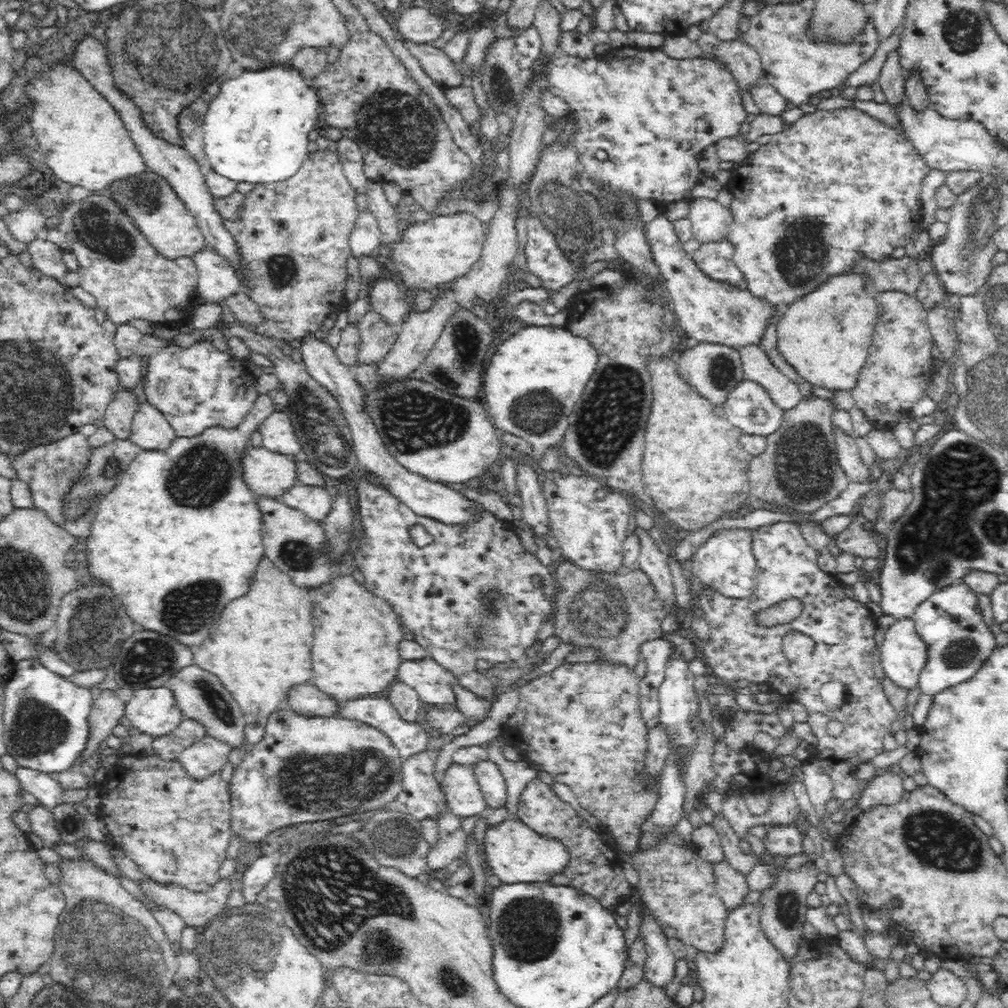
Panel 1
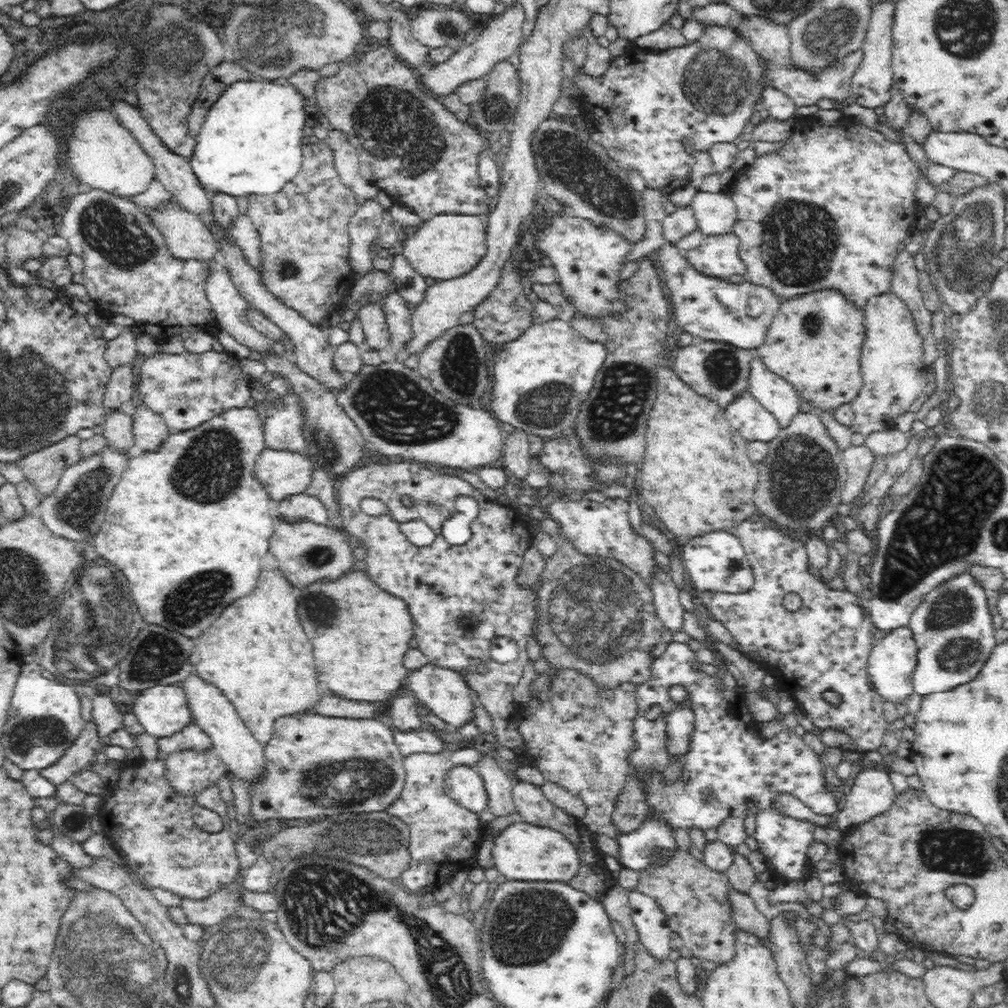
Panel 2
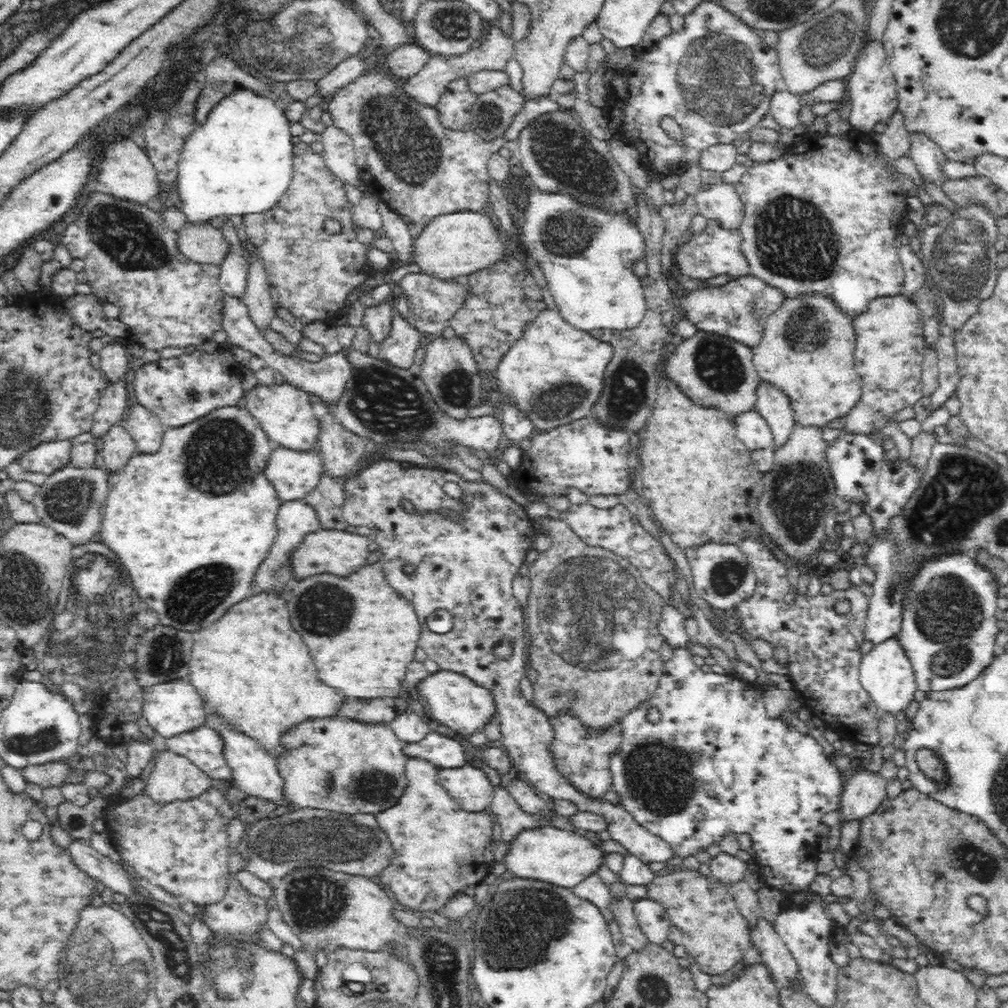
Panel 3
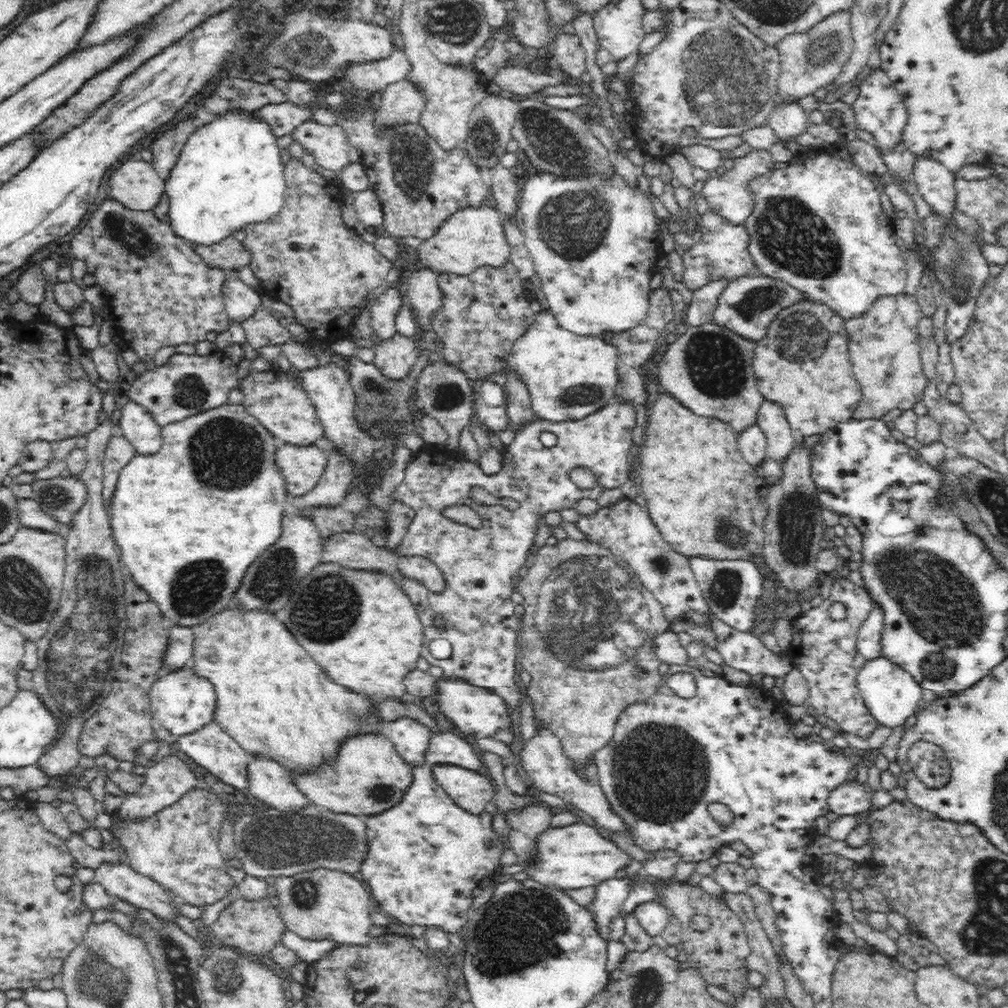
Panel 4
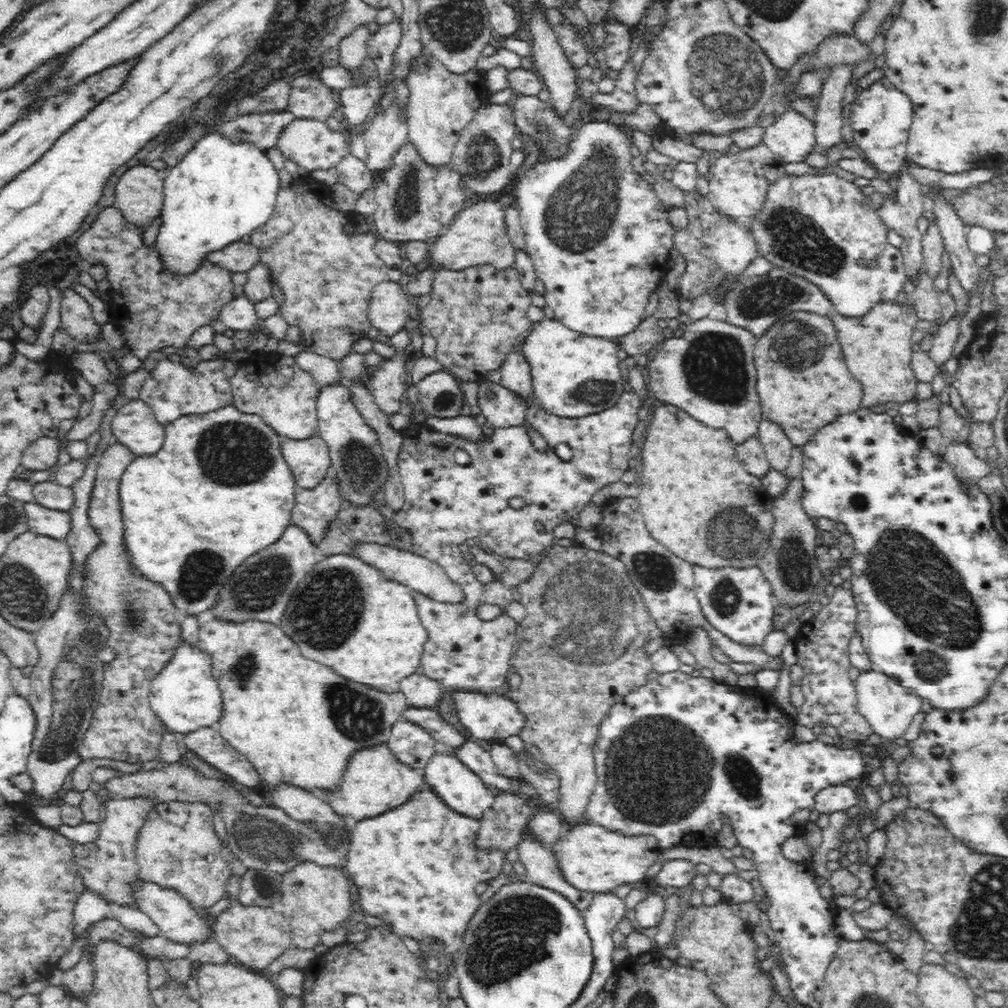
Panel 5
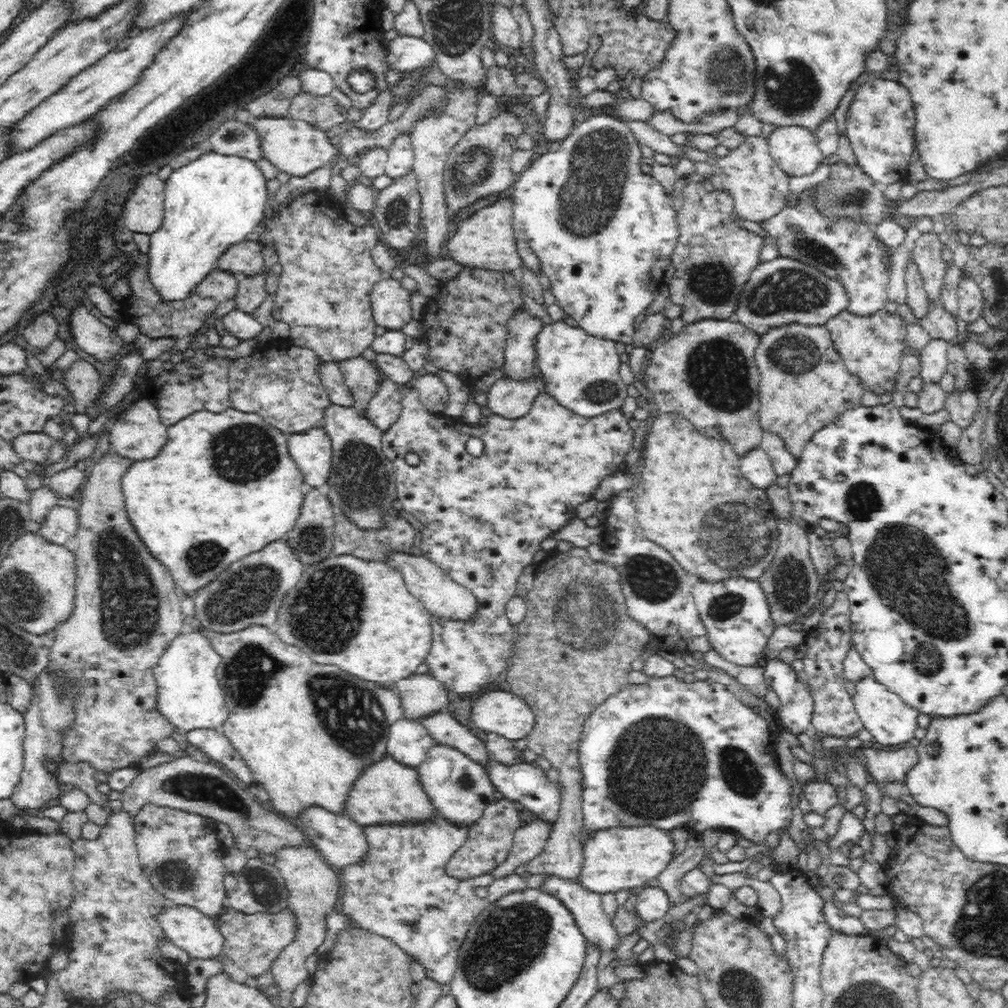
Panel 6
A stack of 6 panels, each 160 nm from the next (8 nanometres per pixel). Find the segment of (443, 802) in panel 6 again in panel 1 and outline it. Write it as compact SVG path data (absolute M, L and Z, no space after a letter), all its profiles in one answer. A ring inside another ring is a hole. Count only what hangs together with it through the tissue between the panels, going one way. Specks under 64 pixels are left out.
M451 762L445 771L443 782L447 787L447 806L450 806L452 812L467 817L480 814L486 808L484 793L470 764Z

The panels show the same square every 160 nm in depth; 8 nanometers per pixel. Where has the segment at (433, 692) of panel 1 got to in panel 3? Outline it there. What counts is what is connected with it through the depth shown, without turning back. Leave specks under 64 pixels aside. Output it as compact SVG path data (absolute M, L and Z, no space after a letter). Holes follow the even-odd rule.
M437 671L417 682L411 693L420 692L420 696L430 704L432 718L456 730L467 738L473 732L482 731L483 726L493 718L495 701L490 691L478 686L472 679L452 671Z

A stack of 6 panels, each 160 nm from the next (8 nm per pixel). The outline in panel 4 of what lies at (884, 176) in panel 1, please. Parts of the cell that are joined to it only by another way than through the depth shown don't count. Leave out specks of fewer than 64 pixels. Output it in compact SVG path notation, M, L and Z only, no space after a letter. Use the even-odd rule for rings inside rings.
M836 144L818 152L804 151L788 166L757 174L747 182L754 208L742 226L749 236L748 251L755 267L766 278L779 280L795 288L806 299L824 303L845 319L863 315L881 296L905 291L907 266L898 247L898 236L880 206L880 190L874 186L876 174L868 174L852 158L842 158Z

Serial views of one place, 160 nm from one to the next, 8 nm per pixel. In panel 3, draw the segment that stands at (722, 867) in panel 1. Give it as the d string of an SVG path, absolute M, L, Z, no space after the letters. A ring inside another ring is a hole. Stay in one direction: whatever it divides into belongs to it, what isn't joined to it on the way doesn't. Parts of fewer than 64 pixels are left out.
M760 915L756 928L750 926L749 938L751 946L761 955L777 984L790 986L794 978L799 976L798 963L776 932L773 922Z

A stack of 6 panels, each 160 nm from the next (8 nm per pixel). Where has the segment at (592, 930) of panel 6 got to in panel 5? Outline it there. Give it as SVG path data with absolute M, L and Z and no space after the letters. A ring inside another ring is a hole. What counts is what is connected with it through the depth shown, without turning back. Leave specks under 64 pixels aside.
M526 828L515 848L518 850L518 860L524 864L525 880L562 893L562 896L570 900L572 905L581 912L590 906L593 893L579 891L563 879L562 873L555 862L551 847L538 839L538 836L528 832Z

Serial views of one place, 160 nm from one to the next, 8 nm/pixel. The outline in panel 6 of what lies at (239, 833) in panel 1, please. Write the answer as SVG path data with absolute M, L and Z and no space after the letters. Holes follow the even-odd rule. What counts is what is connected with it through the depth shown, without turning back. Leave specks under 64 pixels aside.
M390 754L366 765L352 783L344 805L344 814L362 827L375 824L422 821L435 814L430 797L423 789L418 771L398 762Z

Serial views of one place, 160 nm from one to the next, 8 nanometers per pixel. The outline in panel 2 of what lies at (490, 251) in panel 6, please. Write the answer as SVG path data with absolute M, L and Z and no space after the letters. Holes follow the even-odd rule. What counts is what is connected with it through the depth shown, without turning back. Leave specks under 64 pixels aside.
M441 214L434 216L433 219L426 219L421 222L416 227L416 230L412 232L412 234L408 234L406 237L406 240L401 240L402 245L404 248L402 248L402 256L406 258L406 262L408 262L408 266L418 274L418 276L423 276L423 278L433 278L436 281L443 281L443 280L450 280L459 276L462 276L463 274L466 274L467 272L470 272L474 266L476 266L476 263L484 256L484 253L486 253L486 237L485 237L485 225L484 225L484 217L481 217L479 215L463 215L463 214Z

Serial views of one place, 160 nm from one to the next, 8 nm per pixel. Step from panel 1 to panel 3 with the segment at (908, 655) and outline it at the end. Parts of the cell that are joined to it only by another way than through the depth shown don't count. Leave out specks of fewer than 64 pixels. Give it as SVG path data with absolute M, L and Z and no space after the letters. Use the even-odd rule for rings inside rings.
M898 636L887 638L863 654L859 671L862 686L870 693L870 697L881 712L895 715L898 712L911 711L917 686L915 685L913 666L904 647L900 644Z

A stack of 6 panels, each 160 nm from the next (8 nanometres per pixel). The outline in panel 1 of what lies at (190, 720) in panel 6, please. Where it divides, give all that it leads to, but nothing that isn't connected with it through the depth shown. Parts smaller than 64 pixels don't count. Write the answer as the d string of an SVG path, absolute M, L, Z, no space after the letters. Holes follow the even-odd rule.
M167 686L130 692L125 702L125 716L131 728L153 737L168 734L184 718Z

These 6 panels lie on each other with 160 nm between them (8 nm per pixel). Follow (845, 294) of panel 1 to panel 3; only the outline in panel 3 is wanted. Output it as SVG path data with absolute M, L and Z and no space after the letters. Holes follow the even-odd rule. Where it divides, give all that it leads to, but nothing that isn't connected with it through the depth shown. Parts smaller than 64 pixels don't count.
M819 292L784 299L779 309L765 322L762 340L752 348L754 366L760 378L780 387L792 401L796 423L803 426L826 426L835 418L844 417L860 400L862 378L858 378L854 364L856 332L848 312L843 311L828 296Z

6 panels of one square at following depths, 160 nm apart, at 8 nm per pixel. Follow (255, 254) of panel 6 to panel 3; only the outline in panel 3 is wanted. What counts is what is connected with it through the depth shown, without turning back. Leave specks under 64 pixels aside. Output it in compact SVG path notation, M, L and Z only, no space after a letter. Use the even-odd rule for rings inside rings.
M187 220L178 230L178 251L198 264L218 265L228 254L228 243L210 222Z

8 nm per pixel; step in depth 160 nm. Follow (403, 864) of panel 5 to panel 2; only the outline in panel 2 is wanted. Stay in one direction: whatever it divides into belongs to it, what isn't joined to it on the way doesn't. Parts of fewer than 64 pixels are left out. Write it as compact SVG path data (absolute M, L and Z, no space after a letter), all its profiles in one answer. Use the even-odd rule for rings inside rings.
M478 744L460 747L458 750L442 749L438 752L421 752L403 757L405 785L401 795L386 811L410 825L410 853L413 863L399 880L411 891L423 893L434 890L443 884L438 883L440 880L448 880L448 874L456 866L471 870L472 863L468 862L474 858L484 841L485 823L476 813L456 805L447 796L443 785L446 784L446 773L451 768L460 765L475 767L483 757L482 750L483 746Z

